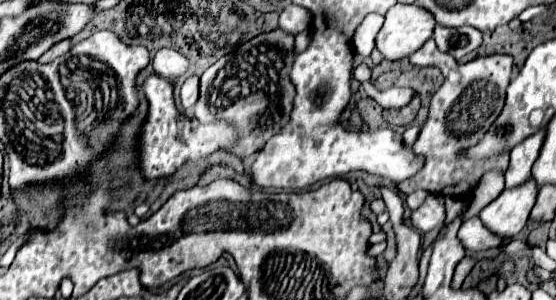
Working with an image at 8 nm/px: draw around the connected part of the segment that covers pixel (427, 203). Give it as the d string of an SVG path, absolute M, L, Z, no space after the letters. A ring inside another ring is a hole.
M428 194L420 208L410 214L410 224L420 232L430 232L444 224L444 198L440 194Z

